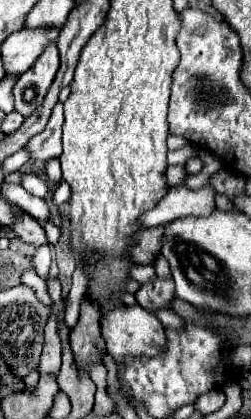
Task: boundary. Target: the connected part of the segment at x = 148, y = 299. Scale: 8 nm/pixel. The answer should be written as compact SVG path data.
M157 279L153 283L141 285L135 293L139 305L151 313L159 309L171 309L171 301L175 297L175 283L173 279Z

